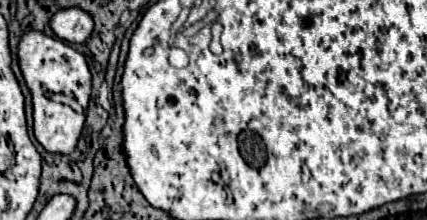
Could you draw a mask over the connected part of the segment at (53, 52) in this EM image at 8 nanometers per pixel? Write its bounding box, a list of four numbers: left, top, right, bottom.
[18,32,92,154]

